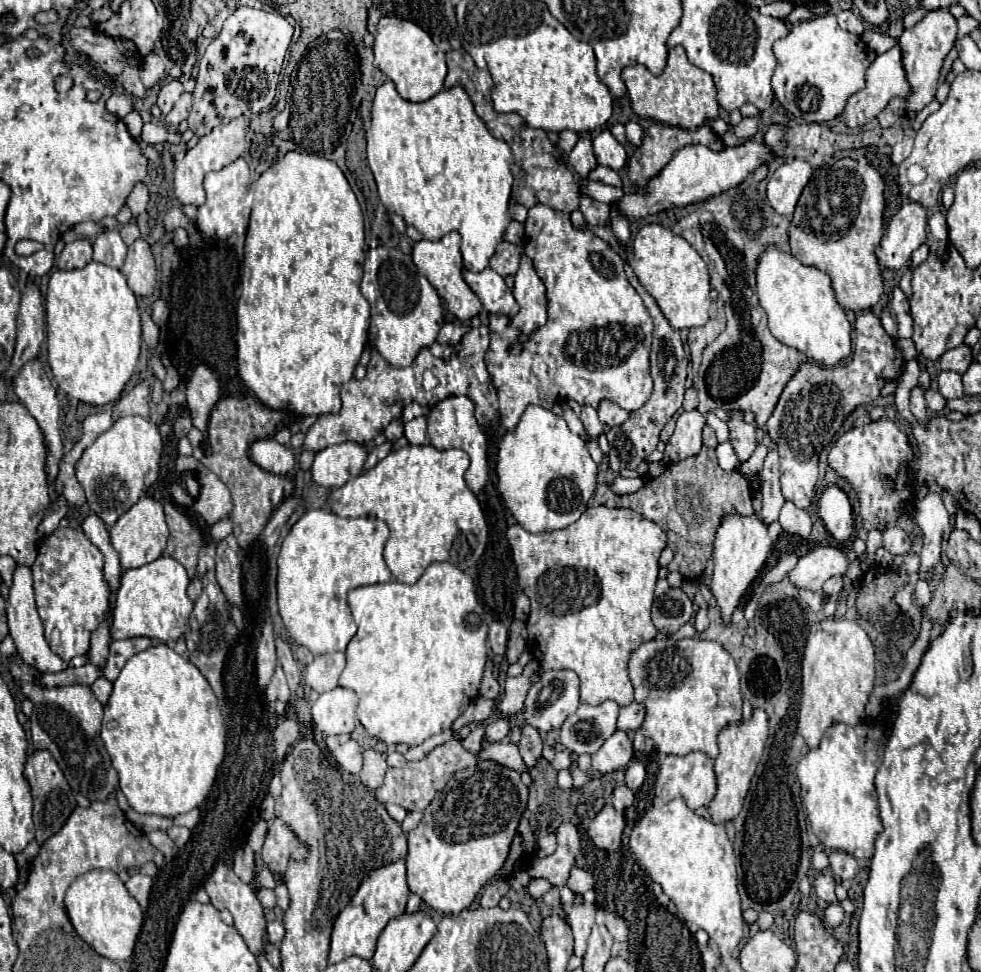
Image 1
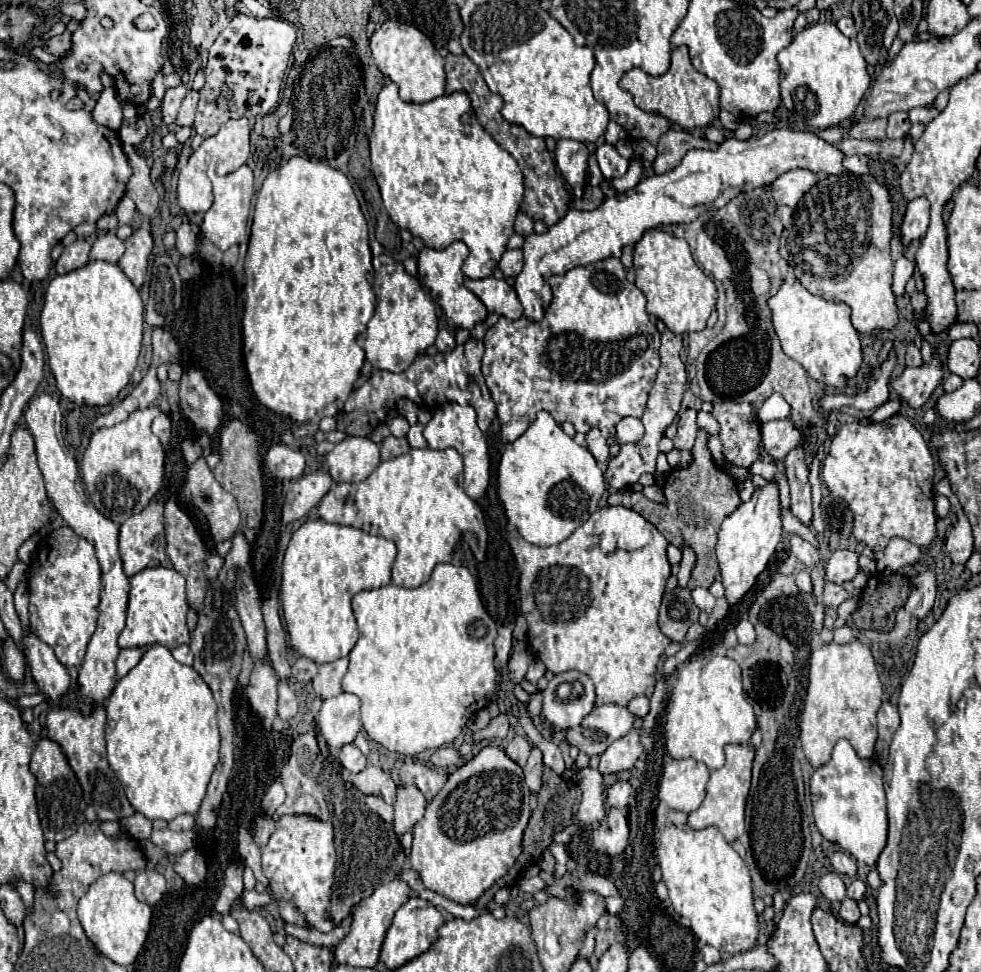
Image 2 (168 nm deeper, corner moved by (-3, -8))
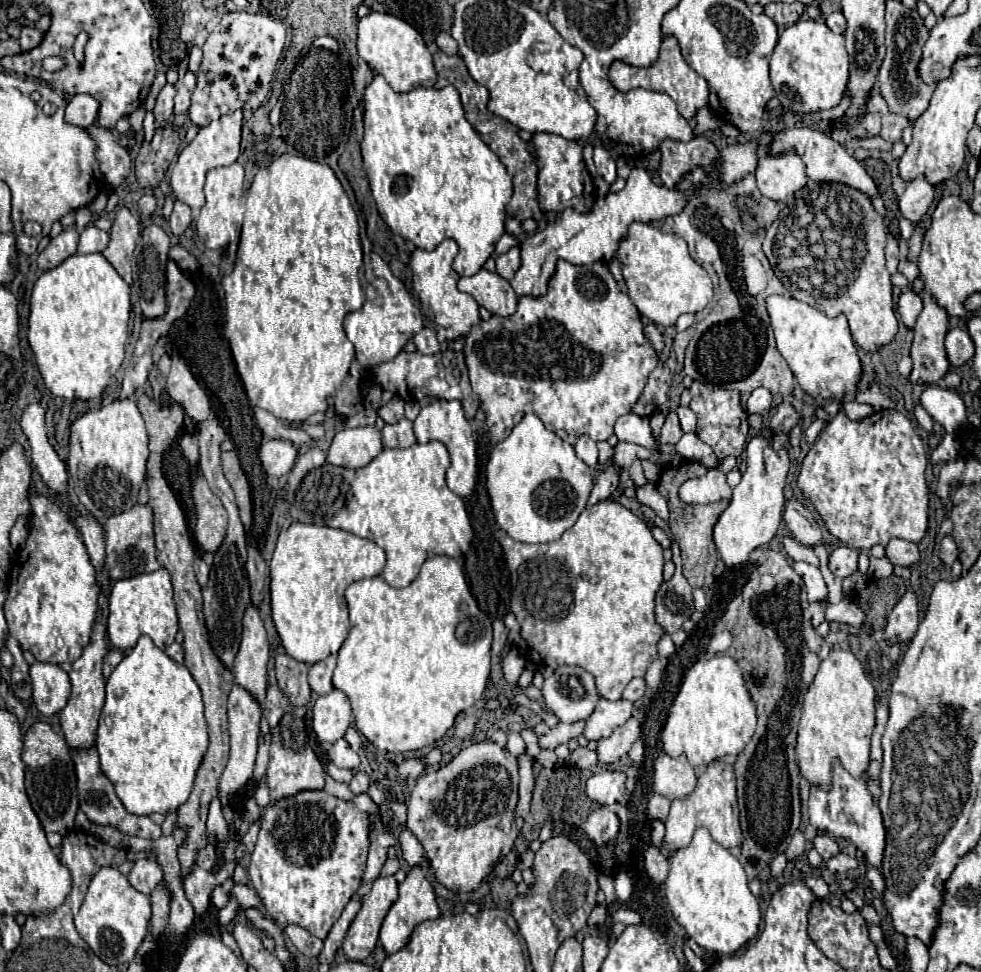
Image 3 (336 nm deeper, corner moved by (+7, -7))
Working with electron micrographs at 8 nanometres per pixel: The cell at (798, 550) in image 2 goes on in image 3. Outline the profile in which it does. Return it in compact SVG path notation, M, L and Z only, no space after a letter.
M792 562L792 568L804 578L810 602L828 602L828 588L816 566L806 562Z

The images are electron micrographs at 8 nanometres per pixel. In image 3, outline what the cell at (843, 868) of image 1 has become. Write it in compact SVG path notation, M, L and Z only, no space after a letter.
M818 834L814 838L814 848L818 850L818 854L824 858L824 860L830 860L832 856L836 856L840 850L838 850L838 842L834 836L830 834Z

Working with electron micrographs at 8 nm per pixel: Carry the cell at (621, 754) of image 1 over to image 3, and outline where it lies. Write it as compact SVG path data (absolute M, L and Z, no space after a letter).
M630 718L626 724L618 726L618 730L614 730L614 734L610 734L608 738L598 740L598 760L602 764L612 764L618 762L620 756L628 754L628 750L632 748L632 744L642 736L642 726L636 718Z

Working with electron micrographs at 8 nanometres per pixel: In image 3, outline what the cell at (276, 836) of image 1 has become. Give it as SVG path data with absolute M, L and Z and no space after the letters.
M302 790L290 798L282 798L264 808L260 818L260 834L250 860L250 880L264 902L268 916L280 924L298 924L316 938L326 938L332 924L340 918L346 902L358 890L366 870L370 848L372 816L380 816L380 806L368 794L356 794L350 802L334 798L324 790Z

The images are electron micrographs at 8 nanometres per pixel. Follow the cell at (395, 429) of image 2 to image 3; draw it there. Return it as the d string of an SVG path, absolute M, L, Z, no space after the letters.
M394 396L388 404L384 404L378 412L380 418L384 418L386 424L394 424L404 416L404 400L400 396Z

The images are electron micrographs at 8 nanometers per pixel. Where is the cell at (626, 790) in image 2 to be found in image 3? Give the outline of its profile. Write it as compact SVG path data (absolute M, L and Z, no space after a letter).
M600 772L586 780L586 794L590 800L604 806L622 802L624 782L626 782L624 772Z

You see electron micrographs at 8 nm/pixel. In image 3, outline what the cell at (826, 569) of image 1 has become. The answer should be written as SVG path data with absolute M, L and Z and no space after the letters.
M838 546L830 554L830 570L838 578L846 578L858 570L858 550L850 546Z

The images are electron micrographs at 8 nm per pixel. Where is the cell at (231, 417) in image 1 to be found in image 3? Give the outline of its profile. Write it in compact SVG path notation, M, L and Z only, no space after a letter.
M222 452L222 466L224 466L224 476L230 482L234 494L236 494L236 502L238 502L238 510L240 510L240 520L246 528L250 528L252 524L252 500L250 500L250 486L248 480L240 468L240 460L236 452Z

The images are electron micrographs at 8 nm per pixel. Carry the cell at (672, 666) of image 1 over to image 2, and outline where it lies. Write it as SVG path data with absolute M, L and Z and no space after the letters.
M714 655L710 661L698 661L698 657L690 659L688 663L682 663L676 667L672 673L674 683L670 689L666 689L668 701L666 701L666 715L664 715L664 739L666 739L666 749L670 757L674 759L686 759L692 757L696 761L706 763L710 771L720 769L724 765L724 745L728 743L748 743L754 729L756 729L756 717L748 701L744 699L742 691L742 677L740 677L740 667L734 659Z

